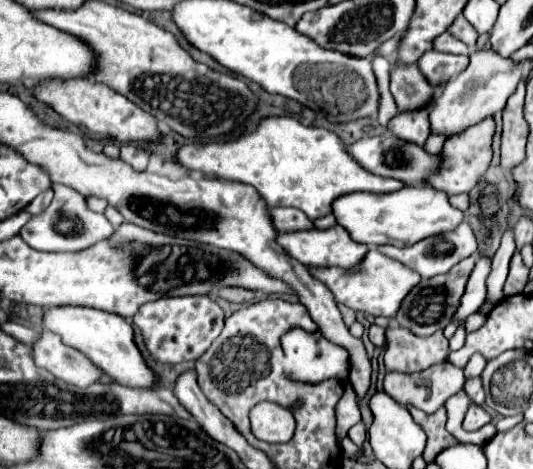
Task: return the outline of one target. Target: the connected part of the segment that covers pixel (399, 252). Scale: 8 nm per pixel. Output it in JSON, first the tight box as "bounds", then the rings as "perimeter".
{"bounds":[378,223,476,279],"perimeter":[[[460,223],[454,231],[448,231],[448,233],[440,233],[440,235],[434,235],[434,237],[426,237],[410,247],[390,247],[390,245],[384,245],[384,247],[378,247],[380,253],[384,253],[386,257],[390,259],[396,259],[400,261],[402,265],[406,265],[408,269],[412,271],[418,271],[422,279],[430,279],[434,275],[440,275],[440,273],[448,273],[456,263],[460,263],[462,259],[470,257],[472,253],[476,253],[476,239],[472,237],[472,229],[468,229],[468,225]]]}

